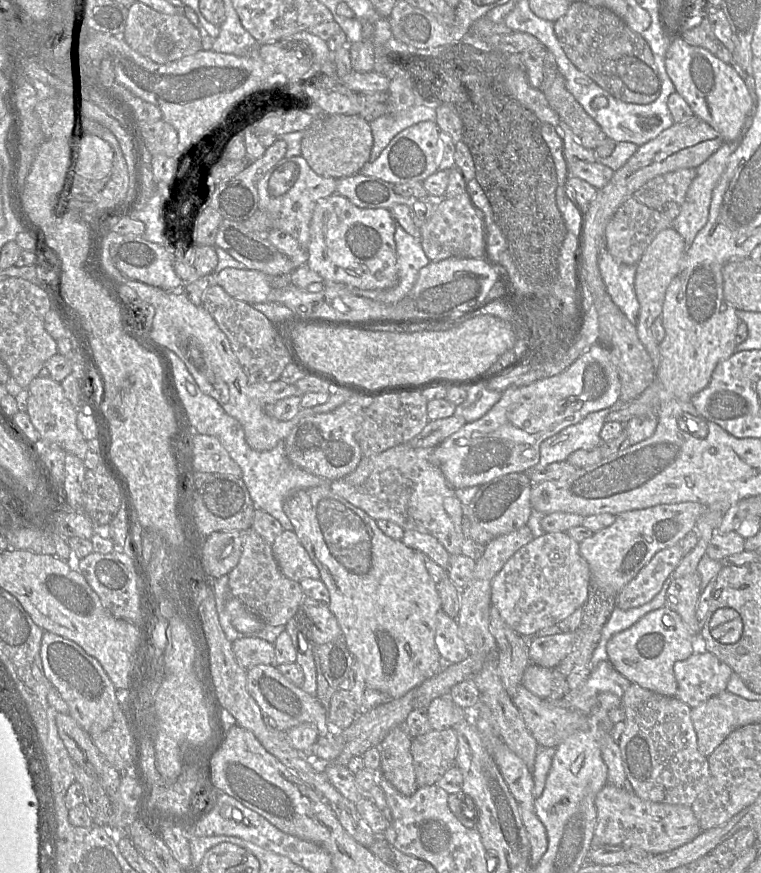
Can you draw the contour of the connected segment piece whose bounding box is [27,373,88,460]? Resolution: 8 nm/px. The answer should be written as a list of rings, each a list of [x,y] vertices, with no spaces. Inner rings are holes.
[[[41,373],[30,383],[27,414],[39,433],[41,444],[56,443],[66,453],[72,453],[84,460],[87,452],[87,440],[77,427],[77,409],[65,396],[61,383],[54,381],[48,375]]]

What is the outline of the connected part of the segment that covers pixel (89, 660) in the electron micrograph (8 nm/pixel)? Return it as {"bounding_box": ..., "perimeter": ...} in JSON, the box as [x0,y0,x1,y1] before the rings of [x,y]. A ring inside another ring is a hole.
{"bounding_box":[41,631,120,734],"perimeter":[[[44,631],[41,643],[41,659],[46,677],[68,704],[69,715],[89,734],[100,734],[113,723],[114,713],[120,709],[116,688],[97,659],[90,656],[74,641],[50,631]]]}

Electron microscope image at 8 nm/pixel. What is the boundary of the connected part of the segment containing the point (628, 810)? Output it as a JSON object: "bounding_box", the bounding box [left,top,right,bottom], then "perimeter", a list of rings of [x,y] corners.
{"bounding_box":[591,782,703,855],"perimeter":[[[609,782],[598,792],[595,807],[597,822],[591,848],[620,845],[657,855],[687,844],[703,832],[692,807],[645,801],[623,787],[616,787]]]}

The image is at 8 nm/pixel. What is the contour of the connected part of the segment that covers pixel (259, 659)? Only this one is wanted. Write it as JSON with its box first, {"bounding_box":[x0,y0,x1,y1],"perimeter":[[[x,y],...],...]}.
{"bounding_box":[232,637,274,670],"perimeter":[[[243,637],[232,642],[237,662],[245,670],[257,665],[274,664],[274,644],[258,637]]]}

